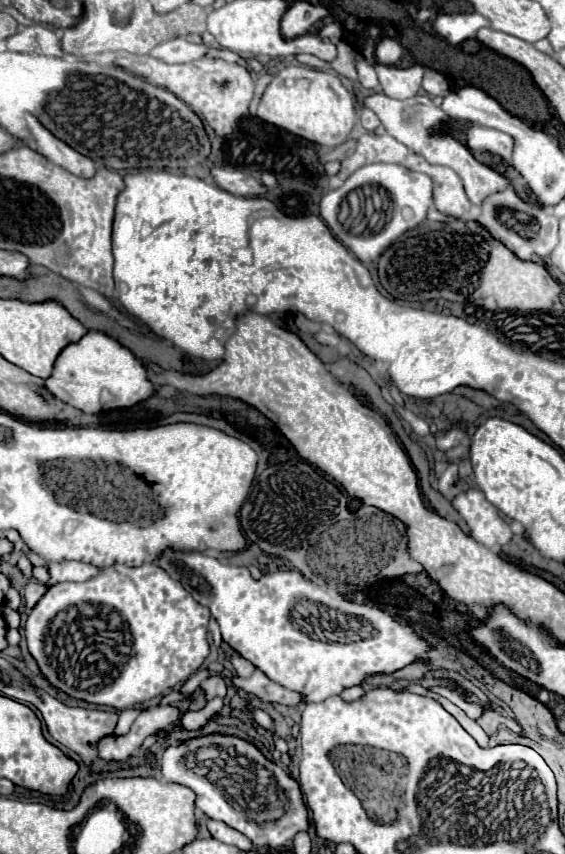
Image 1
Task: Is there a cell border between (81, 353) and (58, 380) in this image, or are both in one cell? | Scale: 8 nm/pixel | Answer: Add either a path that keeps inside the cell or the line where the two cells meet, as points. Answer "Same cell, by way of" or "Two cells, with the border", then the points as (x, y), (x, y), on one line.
Same cell, by way of (63, 375)

